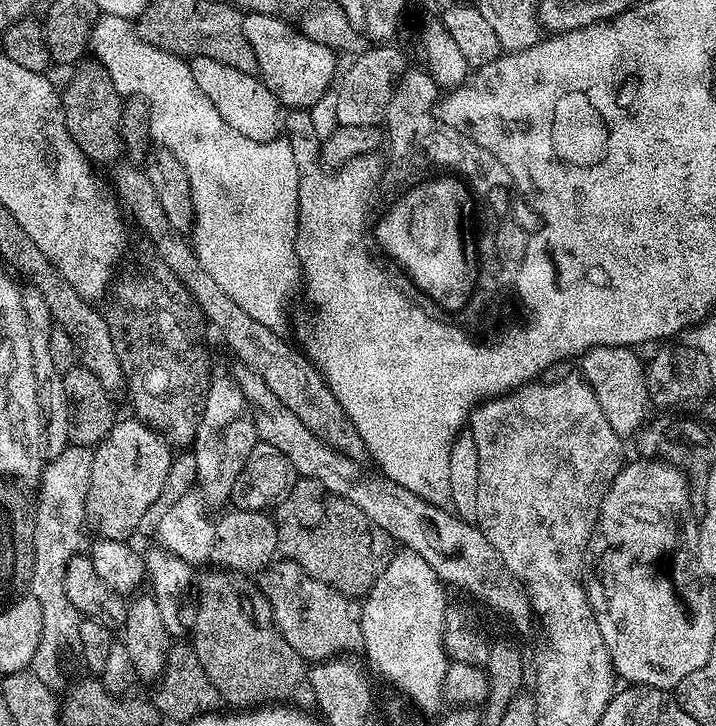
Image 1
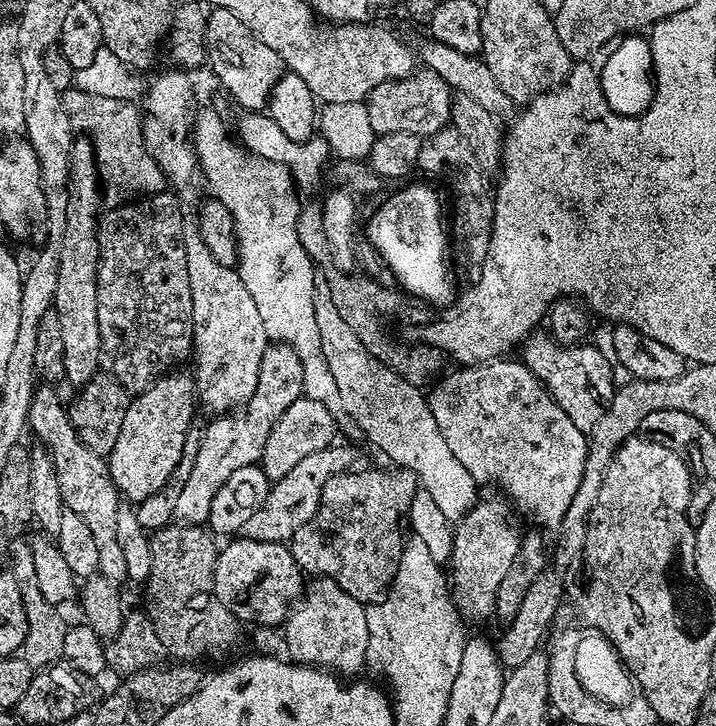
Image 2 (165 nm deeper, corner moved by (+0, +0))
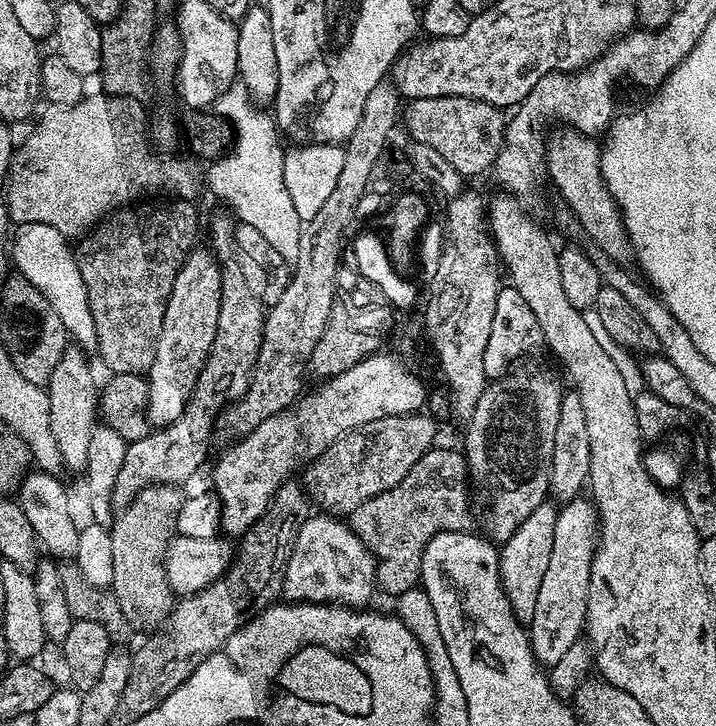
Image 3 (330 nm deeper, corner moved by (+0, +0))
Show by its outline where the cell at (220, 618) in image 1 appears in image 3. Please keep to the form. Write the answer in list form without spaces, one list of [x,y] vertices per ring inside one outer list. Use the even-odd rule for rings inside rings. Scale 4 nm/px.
[[[152,484],[135,493],[124,509],[115,513],[110,525],[110,550],[114,554],[111,592],[118,598],[118,610],[134,633],[151,634],[164,623],[170,611],[170,593],[164,577],[164,551],[177,535],[178,510],[185,493],[174,484]]]

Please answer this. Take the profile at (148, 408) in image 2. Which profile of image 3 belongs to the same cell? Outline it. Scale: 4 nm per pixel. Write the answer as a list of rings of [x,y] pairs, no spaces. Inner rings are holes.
[[[189,251],[174,278],[174,286],[166,302],[166,314],[162,318],[162,330],[154,350],[154,362],[146,373],[148,422],[152,426],[173,424],[182,410],[186,410],[186,402],[190,402],[198,374],[202,374],[210,346],[214,346],[214,334],[218,334],[220,266],[211,251],[196,251]]]

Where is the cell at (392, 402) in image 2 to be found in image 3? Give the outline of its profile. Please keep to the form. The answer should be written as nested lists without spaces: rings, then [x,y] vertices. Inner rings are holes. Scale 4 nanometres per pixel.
[[[234,82],[223,92],[216,100],[214,110],[218,116],[232,123],[234,139],[232,147],[209,165],[211,167],[208,170],[208,180],[206,176],[207,189],[209,186],[214,195],[227,203],[225,205],[239,223],[253,226],[254,230],[281,254],[284,261],[294,264],[298,258],[298,245],[301,242],[304,221],[298,218],[298,210],[295,209],[290,192],[286,189],[284,172],[286,150],[280,144],[281,137],[275,119],[253,103],[244,84],[239,82]]]

